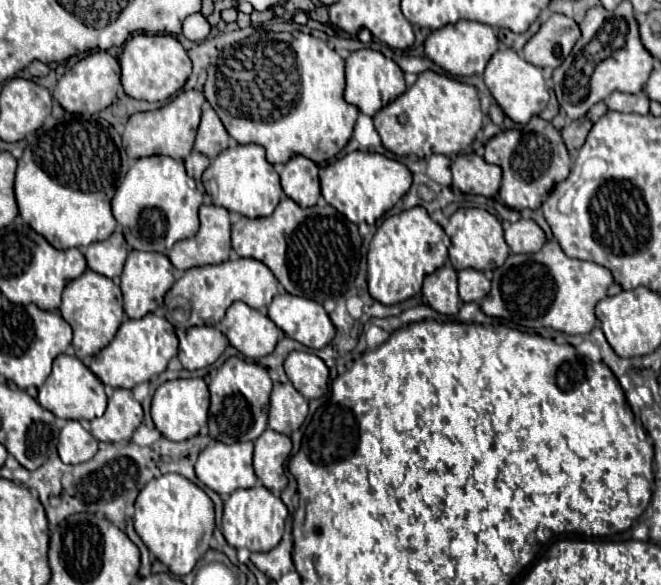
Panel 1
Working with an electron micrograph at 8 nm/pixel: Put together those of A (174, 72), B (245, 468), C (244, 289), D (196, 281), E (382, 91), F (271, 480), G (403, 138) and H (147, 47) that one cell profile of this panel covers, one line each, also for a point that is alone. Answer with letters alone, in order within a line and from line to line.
A H
B
C D
E
F
G

